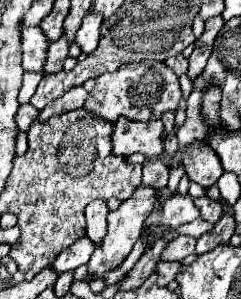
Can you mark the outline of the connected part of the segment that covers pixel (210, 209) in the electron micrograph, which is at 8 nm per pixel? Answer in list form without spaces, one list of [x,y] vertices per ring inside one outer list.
[[[207,195],[195,199],[195,203],[197,203],[199,211],[201,211],[201,217],[203,217],[205,221],[209,221],[209,223],[217,223],[219,217],[223,215],[223,205],[221,205],[219,201],[213,201],[213,199],[207,197]]]

